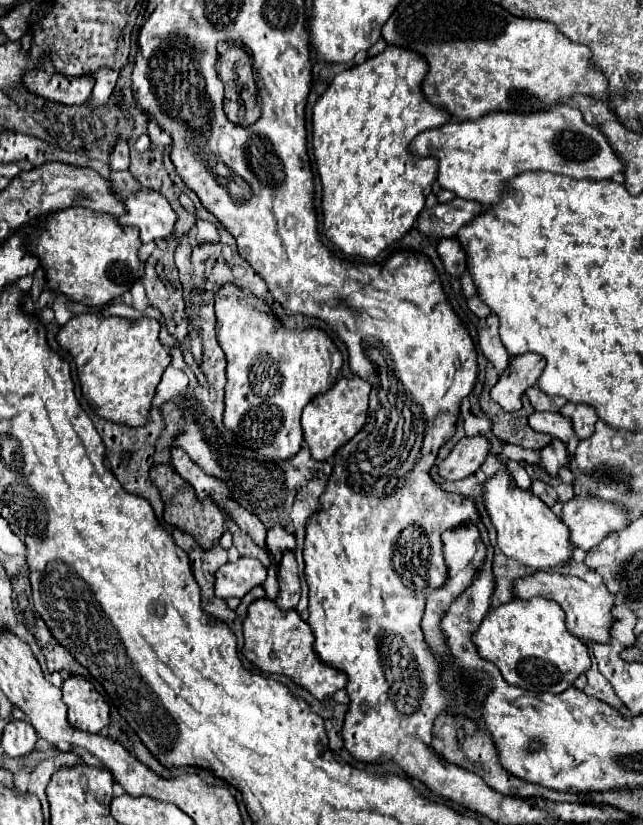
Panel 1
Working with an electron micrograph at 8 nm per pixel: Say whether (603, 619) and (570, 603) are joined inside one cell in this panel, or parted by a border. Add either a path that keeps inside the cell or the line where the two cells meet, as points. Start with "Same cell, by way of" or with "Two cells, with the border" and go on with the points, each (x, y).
Same cell, by way of (586, 608)

